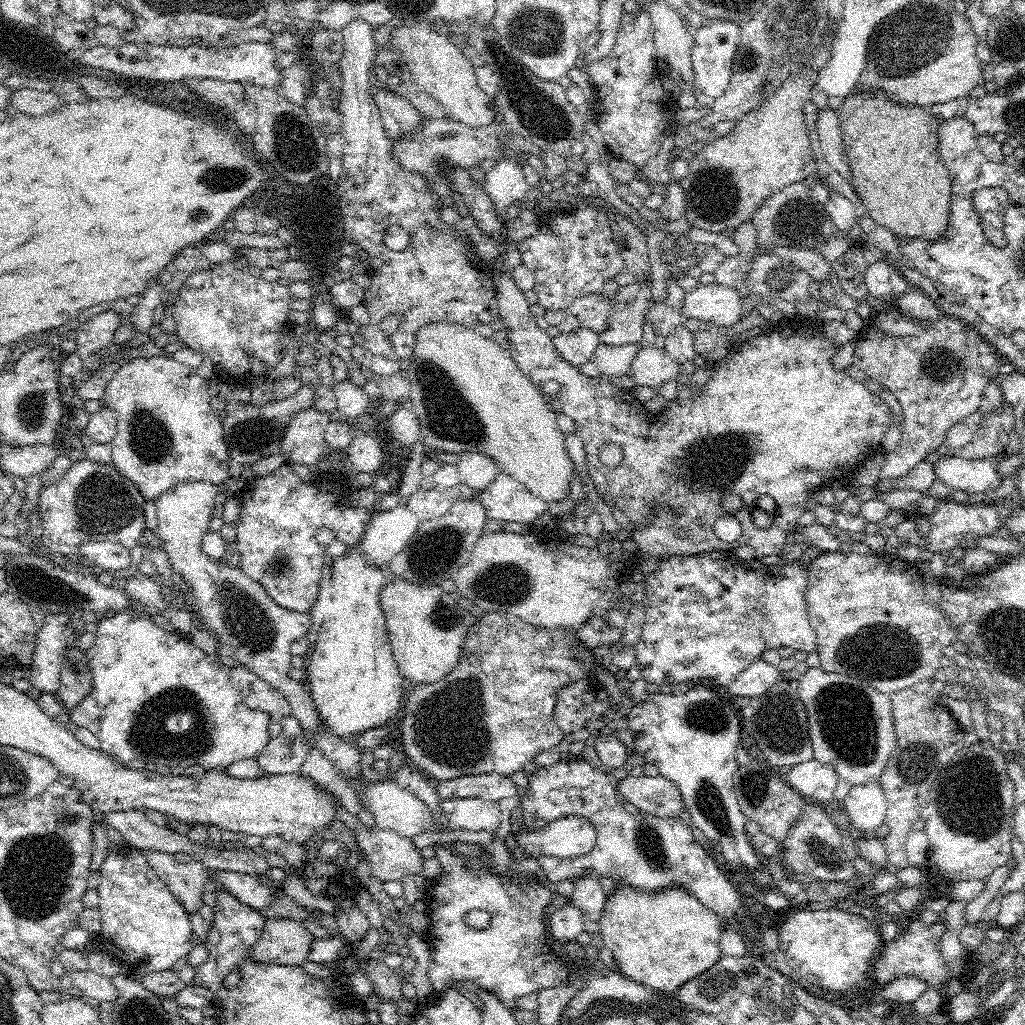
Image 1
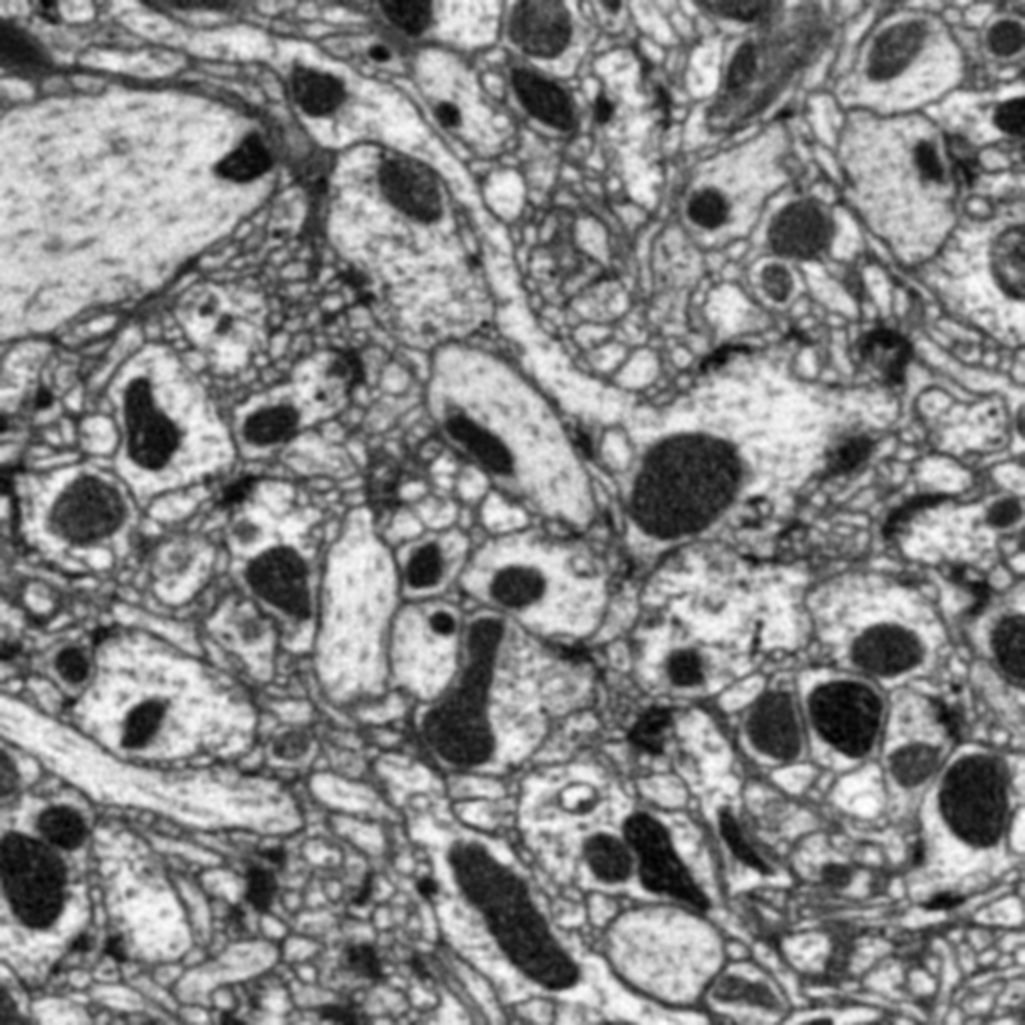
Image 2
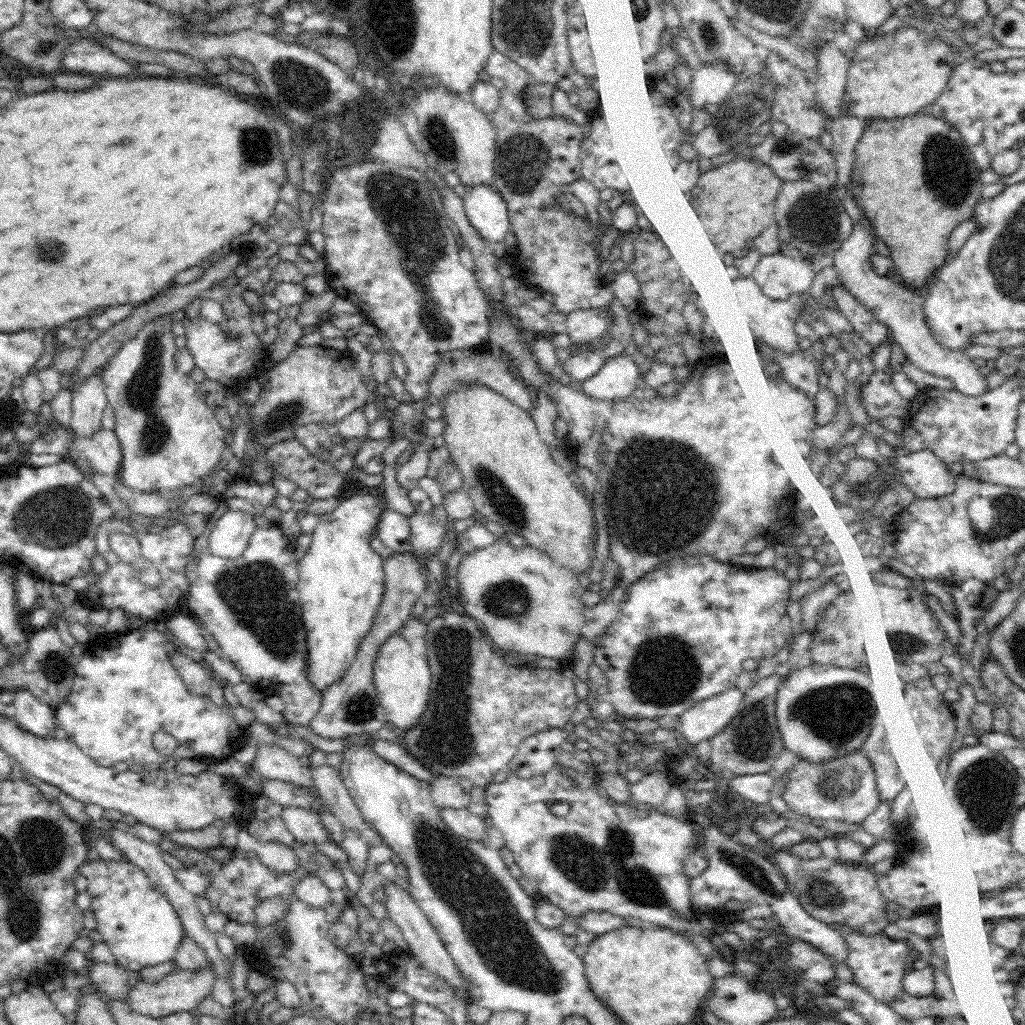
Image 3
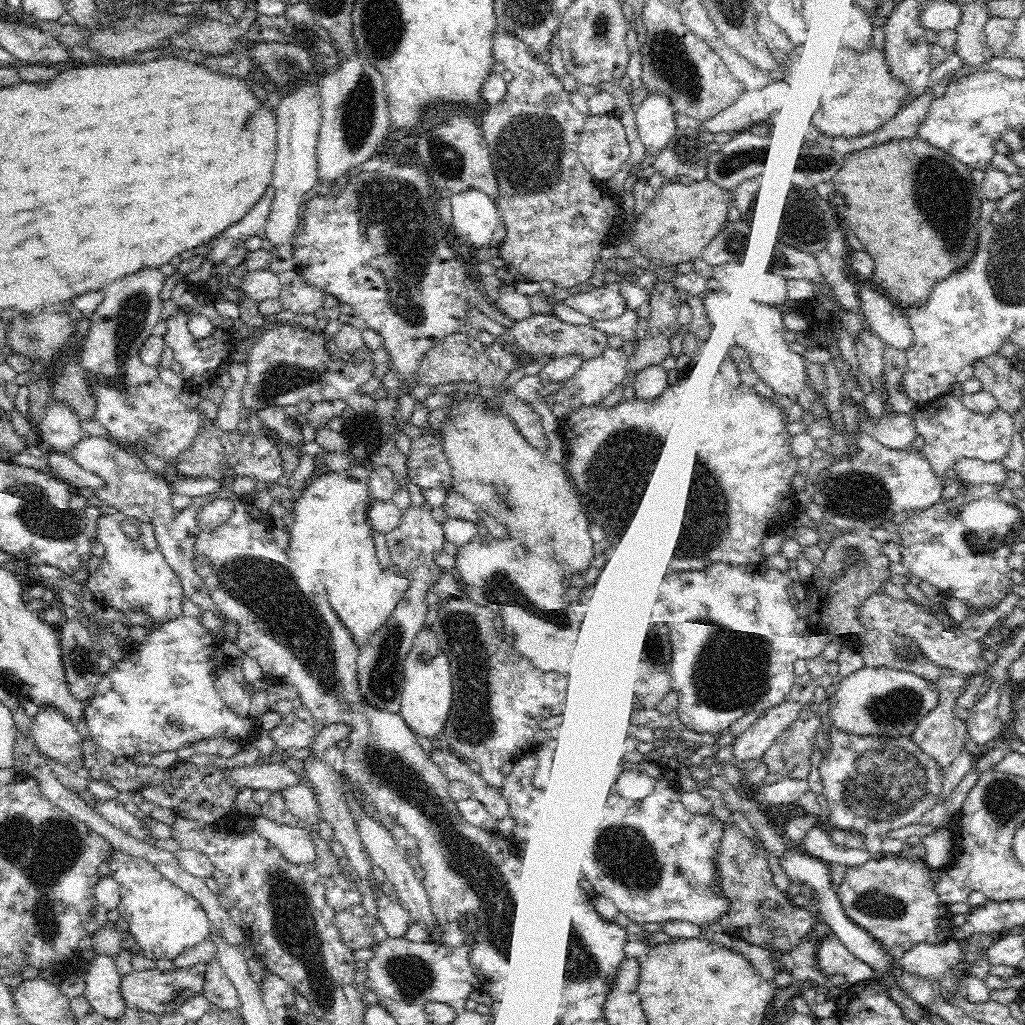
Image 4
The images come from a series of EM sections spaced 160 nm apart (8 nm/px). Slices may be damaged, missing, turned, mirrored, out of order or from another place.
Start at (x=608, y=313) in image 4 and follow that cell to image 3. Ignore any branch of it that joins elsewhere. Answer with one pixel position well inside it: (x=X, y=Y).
(x=584, y=325)

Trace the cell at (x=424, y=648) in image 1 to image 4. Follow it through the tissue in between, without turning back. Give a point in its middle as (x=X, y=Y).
(x=427, y=697)

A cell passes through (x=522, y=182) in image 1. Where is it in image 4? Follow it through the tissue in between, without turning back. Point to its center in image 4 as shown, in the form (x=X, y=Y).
(x=475, y=217)

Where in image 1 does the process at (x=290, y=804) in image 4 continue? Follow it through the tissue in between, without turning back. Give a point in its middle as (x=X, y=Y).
(x=392, y=857)

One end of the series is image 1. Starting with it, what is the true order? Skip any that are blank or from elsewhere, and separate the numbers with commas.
1, 2, 3, 4

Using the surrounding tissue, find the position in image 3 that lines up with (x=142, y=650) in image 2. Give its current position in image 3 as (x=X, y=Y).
(x=125, y=657)

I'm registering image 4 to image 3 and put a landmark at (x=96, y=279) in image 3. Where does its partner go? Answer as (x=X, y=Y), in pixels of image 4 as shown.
(x=66, y=271)

